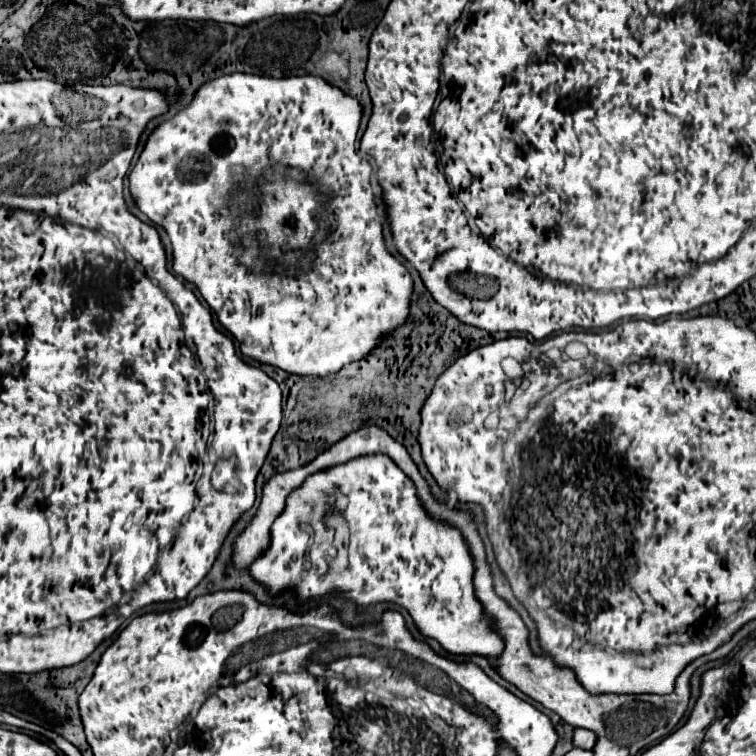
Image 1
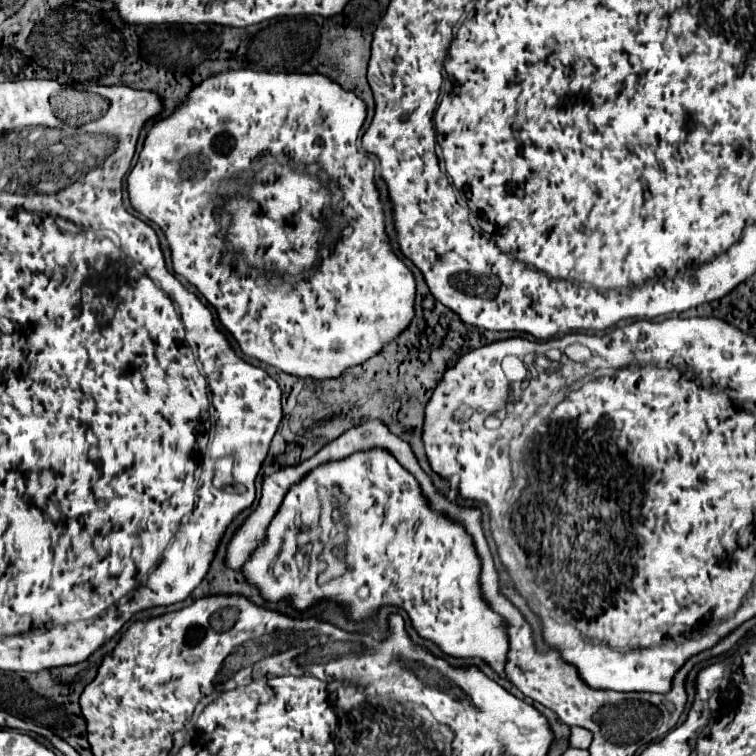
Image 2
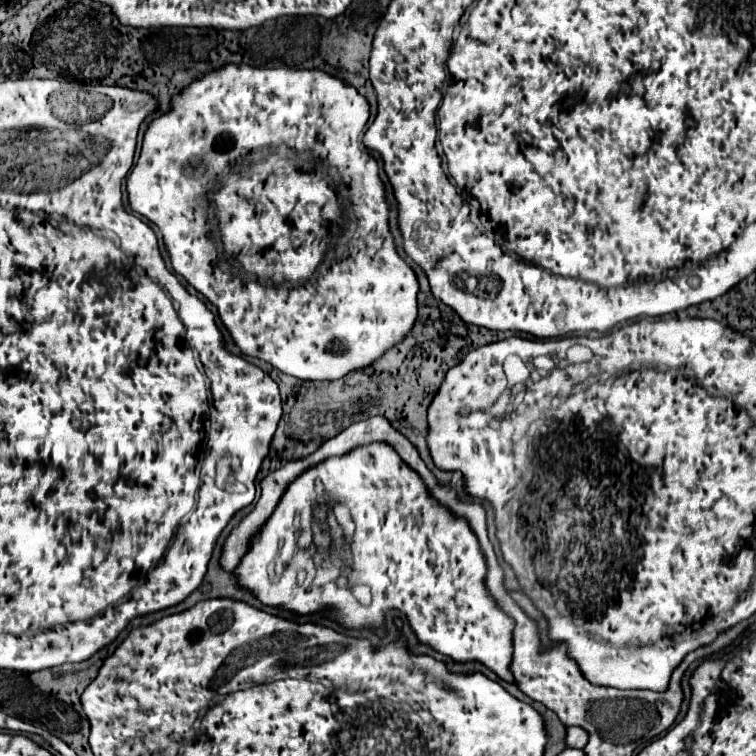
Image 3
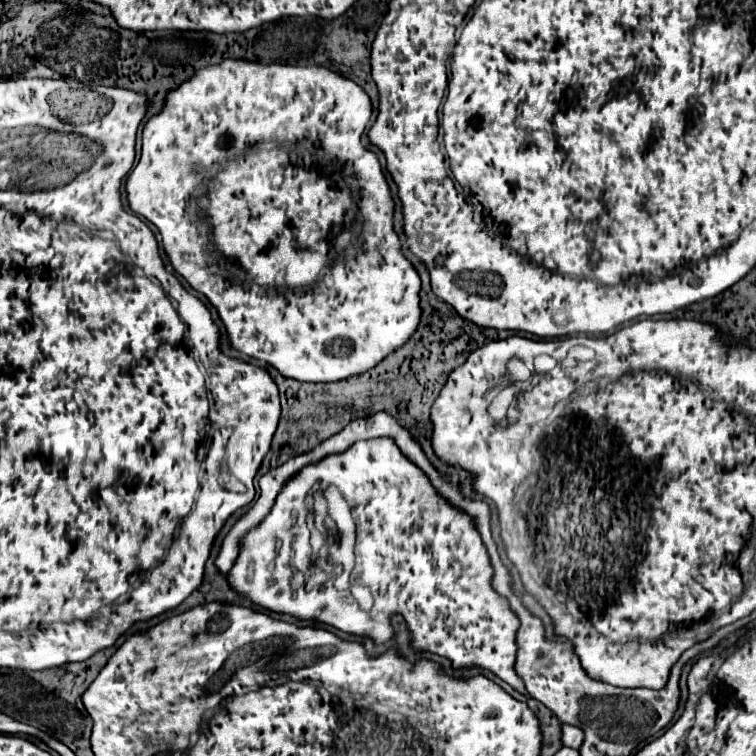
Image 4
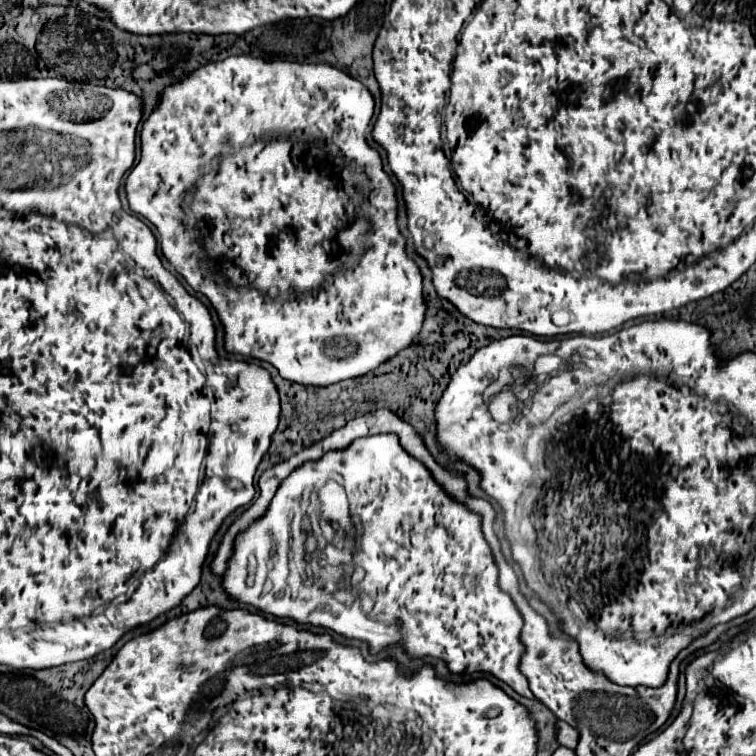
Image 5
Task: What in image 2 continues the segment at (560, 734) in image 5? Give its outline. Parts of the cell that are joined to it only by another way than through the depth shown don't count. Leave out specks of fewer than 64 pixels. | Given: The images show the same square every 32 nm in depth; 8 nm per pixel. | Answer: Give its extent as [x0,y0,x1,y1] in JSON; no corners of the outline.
[570,728,592,748]

